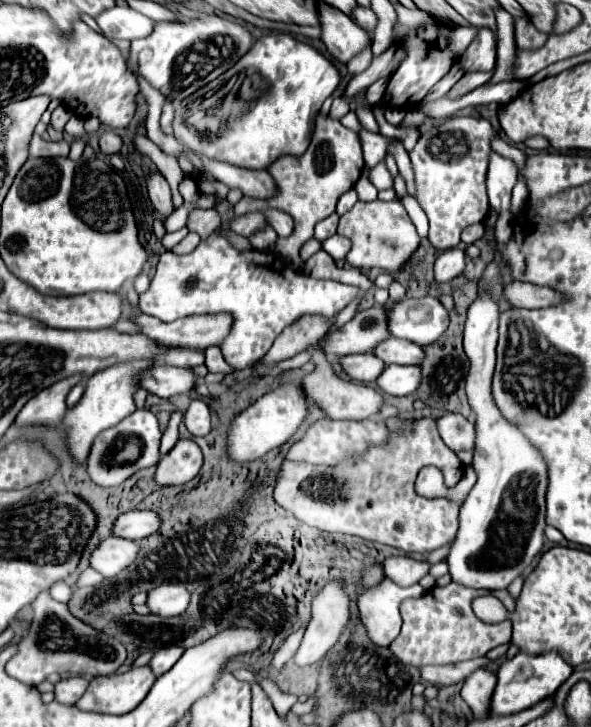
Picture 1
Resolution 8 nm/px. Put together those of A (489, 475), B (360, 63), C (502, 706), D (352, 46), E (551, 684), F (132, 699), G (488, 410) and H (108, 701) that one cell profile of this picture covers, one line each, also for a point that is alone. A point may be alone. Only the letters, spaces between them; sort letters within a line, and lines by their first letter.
A G
B
C E
D
F H

